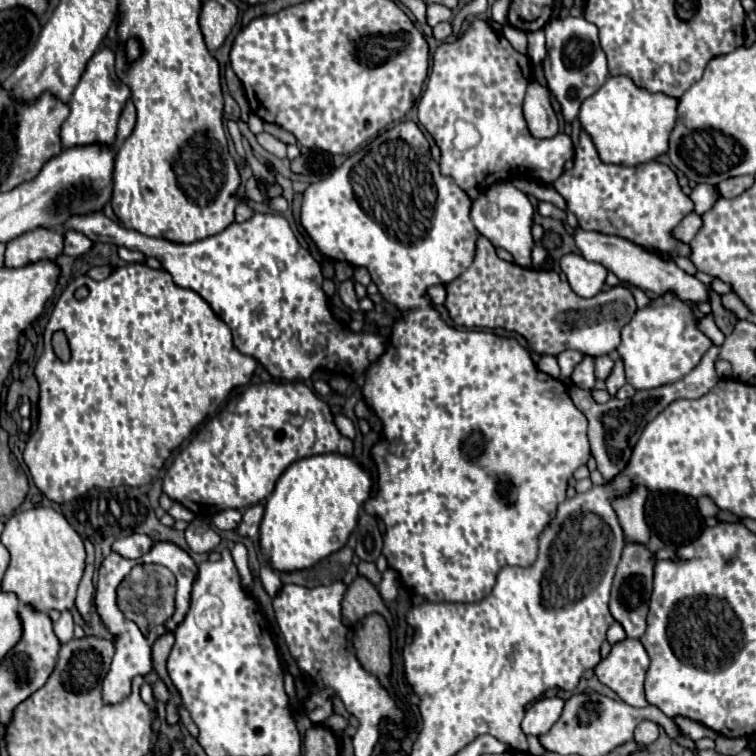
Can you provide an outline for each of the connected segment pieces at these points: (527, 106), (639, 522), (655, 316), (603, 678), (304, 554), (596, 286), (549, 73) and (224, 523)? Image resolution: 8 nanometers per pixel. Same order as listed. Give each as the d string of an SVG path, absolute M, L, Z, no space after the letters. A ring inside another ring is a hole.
M530 82L524 96L524 118L532 136L536 138L552 138L558 134L556 112L550 106L548 88L538 82Z
M638 486L636 490L632 490L632 494L628 494L624 498L614 498L612 506L618 514L620 526L626 534L628 542L648 546L650 528L644 520L644 502L646 502L646 490L642 486Z
M666 292L660 298L650 300L646 308L636 310L632 320L622 328L618 354L624 364L628 384L632 384L636 390L650 390L682 380L700 364L710 346L712 340L698 330L698 318L694 316L692 308L676 294ZM670 304L672 308L666 308Z
M626 638L612 646L608 658L604 658L596 668L596 676L602 684L612 688L626 704L644 708L648 700L644 698L644 676L650 668L650 656L640 640Z
M346 454L310 456L288 466L288 470L278 478L274 492L266 500L266 512L260 524L260 544L262 552L270 554L270 566L276 570L302 570L344 548L350 532L356 528L360 508L370 498L372 486L372 474Z
M566 254L560 260L560 268L572 290L582 298L592 298L606 286L608 270L598 262L588 262L580 254Z
M554 18L544 26L546 32L546 58L544 58L544 76L548 82L550 92L556 96L556 100L562 104L562 114L566 122L572 122L578 112L580 104L592 96L608 78L608 66L606 66L606 54L600 48L598 42L598 28L584 18Z
M224 510L212 518L212 524L220 530L236 530L240 520L242 520L242 514L238 510Z

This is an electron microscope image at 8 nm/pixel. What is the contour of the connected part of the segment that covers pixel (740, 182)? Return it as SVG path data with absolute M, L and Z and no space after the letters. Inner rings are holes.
M740 176L740 178L728 178L718 184L718 192L724 198L736 198L744 190L748 190L754 184L754 176Z

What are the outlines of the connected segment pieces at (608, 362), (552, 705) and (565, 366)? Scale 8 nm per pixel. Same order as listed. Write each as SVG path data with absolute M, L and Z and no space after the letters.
M610 356L594 358L594 368L596 368L596 378L606 380L606 378L608 378L608 374L612 372L612 368L614 368L614 360L612 360Z
M552 696L552 698L540 698L536 700L528 710L526 716L522 720L522 732L524 734L534 734L534 736L542 736L546 734L552 724L560 718L564 708L564 700Z
M566 350L566 352L562 352L560 356L558 356L558 364L560 364L560 382L566 382L566 380L570 380L570 376L572 376L572 370L574 370L574 366L578 364L578 362L582 362L582 354L580 352L576 352L576 350Z

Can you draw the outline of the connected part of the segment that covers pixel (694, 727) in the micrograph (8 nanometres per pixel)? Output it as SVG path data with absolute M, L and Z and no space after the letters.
M678 716L674 718L676 724L680 726L680 730L684 730L684 734L688 734L692 740L700 740L700 738L716 738L718 734L714 730L708 730L706 726L700 726L700 722L696 720L690 720L690 718L684 718L684 716Z

